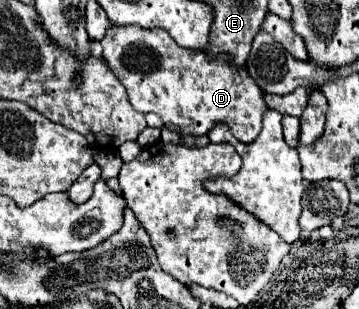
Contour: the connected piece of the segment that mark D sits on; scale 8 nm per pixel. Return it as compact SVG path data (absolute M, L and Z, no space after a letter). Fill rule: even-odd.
M132 24L112 26L102 38L102 48L104 60L124 84L134 110L158 114L168 130L180 136L206 136L214 126L226 124L240 142L252 142L258 136L268 110L264 92L244 68L232 64L230 56L208 58L204 50L178 46L162 28L146 30Z

